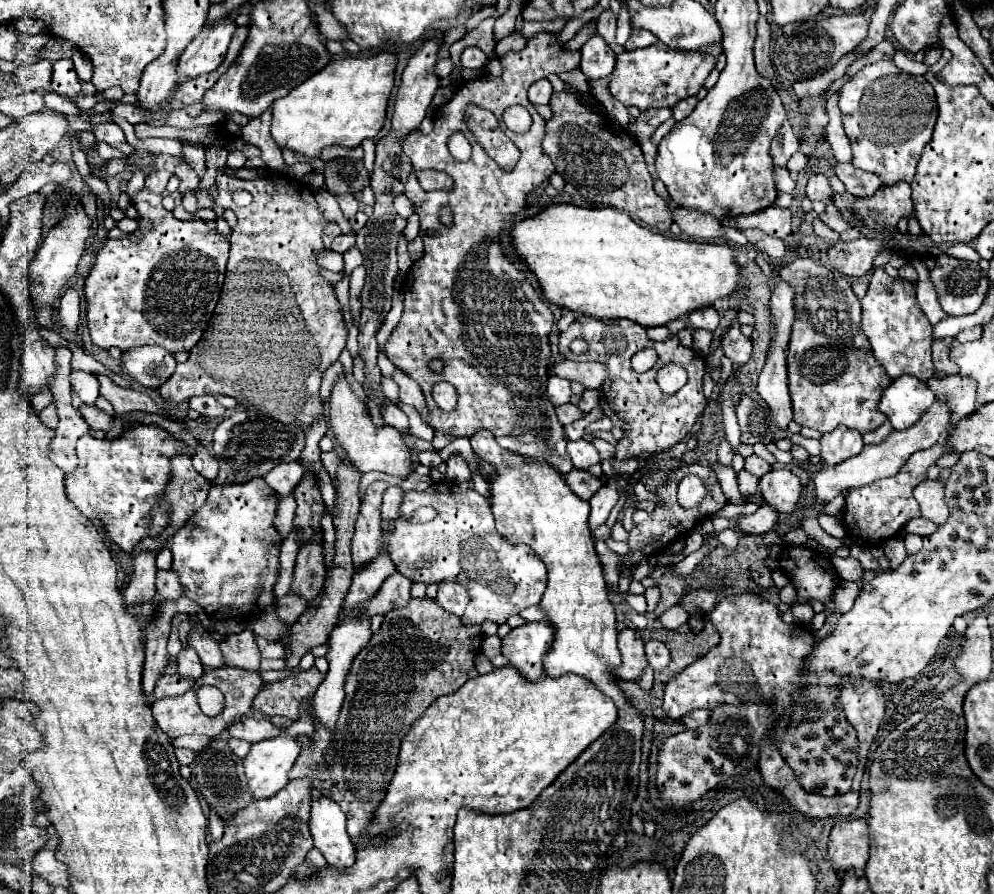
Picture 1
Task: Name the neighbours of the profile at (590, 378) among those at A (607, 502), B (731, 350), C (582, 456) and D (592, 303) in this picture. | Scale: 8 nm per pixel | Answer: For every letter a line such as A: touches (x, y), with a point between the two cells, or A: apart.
A: apart
B: apart
C: apart
D: apart

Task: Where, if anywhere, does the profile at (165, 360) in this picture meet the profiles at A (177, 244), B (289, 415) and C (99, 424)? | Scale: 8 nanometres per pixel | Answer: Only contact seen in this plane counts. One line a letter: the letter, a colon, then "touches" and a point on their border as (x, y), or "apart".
A: touches (150, 345)
B: touches (169, 377)
C: apart

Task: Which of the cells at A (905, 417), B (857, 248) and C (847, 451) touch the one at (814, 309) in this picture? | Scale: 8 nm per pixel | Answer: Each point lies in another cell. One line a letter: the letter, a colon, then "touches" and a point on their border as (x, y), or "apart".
A: touches (879, 402)
B: touches (839, 272)
C: touches (845, 426)

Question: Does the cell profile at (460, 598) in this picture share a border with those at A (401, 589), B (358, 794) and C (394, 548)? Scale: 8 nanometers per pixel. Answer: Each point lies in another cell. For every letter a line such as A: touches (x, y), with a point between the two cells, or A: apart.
A: apart
B: touches (447, 610)
C: touches (461, 586)

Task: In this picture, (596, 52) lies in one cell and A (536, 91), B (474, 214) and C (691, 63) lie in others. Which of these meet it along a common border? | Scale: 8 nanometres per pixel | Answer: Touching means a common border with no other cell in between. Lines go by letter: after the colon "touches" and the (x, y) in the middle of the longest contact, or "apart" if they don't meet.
A: apart
B: touches (580, 59)
C: touches (612, 68)

